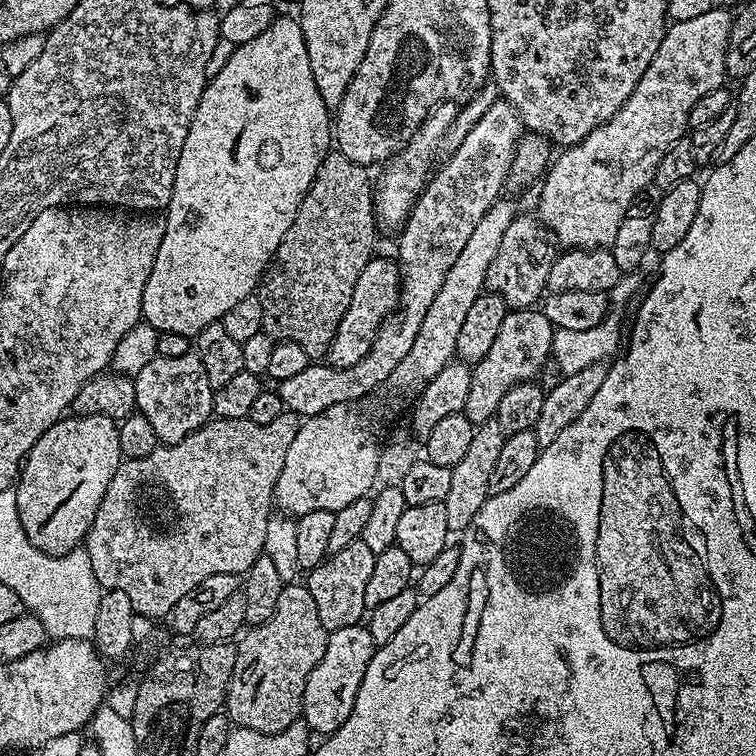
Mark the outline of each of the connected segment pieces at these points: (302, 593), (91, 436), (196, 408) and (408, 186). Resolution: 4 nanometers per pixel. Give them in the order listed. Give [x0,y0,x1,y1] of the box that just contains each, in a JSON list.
[[226,583,328,736],[14,414,121,556],[134,350,213,444],[374,102,457,226]]

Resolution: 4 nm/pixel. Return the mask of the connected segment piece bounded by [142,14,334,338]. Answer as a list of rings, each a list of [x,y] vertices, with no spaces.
[[[277,15],[273,23],[263,30],[262,34],[258,34],[258,38],[253,38],[244,45],[233,47],[230,54],[230,62],[226,62],[226,66],[222,66],[222,70],[218,70],[216,76],[211,77],[204,86],[204,93],[198,102],[198,110],[194,114],[194,118],[188,127],[186,134],[186,142],[182,146],[182,154],[178,157],[178,166],[176,167],[176,177],[174,178],[174,194],[170,198],[166,215],[168,220],[163,221],[164,237],[162,238],[162,246],[158,246],[158,258],[154,258],[154,270],[150,270],[150,278],[146,278],[146,290],[142,290],[142,320],[143,323],[149,324],[150,327],[156,328],[158,333],[169,332],[170,334],[182,334],[189,338],[195,338],[200,335],[202,330],[206,330],[206,326],[223,321],[226,310],[231,310],[237,302],[242,302],[242,298],[253,295],[260,287],[260,281],[264,278],[264,273],[268,271],[269,264],[272,263],[274,254],[278,250],[278,246],[282,242],[282,238],[286,238],[286,230],[290,230],[290,226],[294,222],[294,218],[298,214],[298,206],[302,206],[302,198],[306,198],[306,194],[310,190],[310,186],[314,182],[314,178],[318,174],[318,166],[321,160],[328,157],[330,149],[334,144],[334,116],[326,106],[326,102],[322,102],[322,94],[318,94],[318,86],[314,82],[314,70],[310,70],[310,54],[306,54],[306,38],[302,38],[302,26],[299,19],[288,16]]]

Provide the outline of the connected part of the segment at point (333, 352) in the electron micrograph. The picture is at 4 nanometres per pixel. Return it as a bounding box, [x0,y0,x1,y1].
[327,260,402,368]

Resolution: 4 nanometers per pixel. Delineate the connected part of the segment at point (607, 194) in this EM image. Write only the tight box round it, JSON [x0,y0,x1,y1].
[538,8,733,249]

